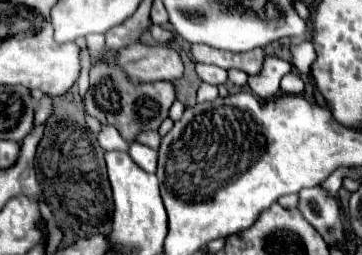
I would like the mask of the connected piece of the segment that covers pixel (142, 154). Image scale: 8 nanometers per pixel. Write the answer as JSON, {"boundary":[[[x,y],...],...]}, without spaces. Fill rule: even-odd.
{"boundary":[[[132,141],[128,153],[130,153],[130,157],[132,157],[144,171],[148,171],[148,173],[154,173],[154,171],[156,171],[156,157],[158,157],[158,153],[156,153],[154,149],[150,149],[150,147],[146,147],[146,145],[138,143],[138,141]]]}

